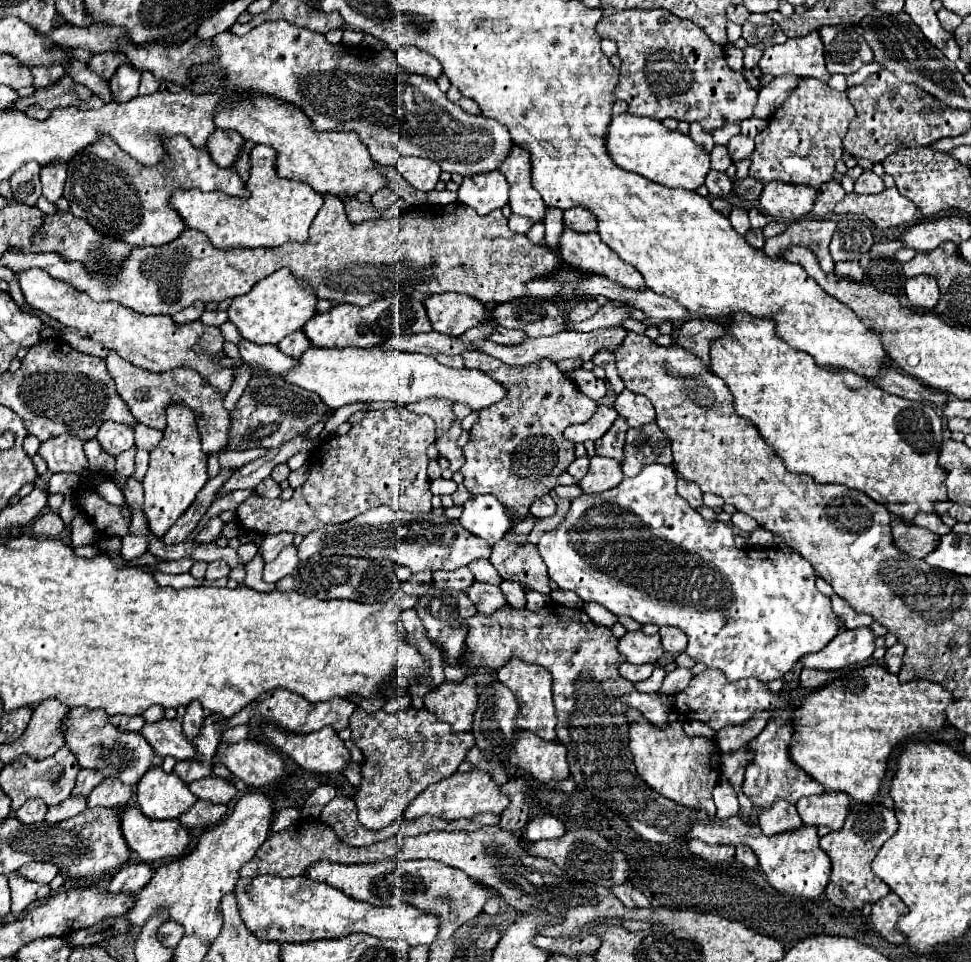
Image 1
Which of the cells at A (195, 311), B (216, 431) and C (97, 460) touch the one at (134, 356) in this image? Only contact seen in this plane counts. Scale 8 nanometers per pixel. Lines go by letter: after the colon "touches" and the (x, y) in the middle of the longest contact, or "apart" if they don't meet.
A: touches (184, 323)
B: touches (168, 369)
C: apart

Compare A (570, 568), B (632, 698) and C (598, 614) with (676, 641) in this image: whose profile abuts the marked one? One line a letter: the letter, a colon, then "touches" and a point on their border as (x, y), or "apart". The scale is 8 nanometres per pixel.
A: touches (681, 630)
B: apart
C: apart

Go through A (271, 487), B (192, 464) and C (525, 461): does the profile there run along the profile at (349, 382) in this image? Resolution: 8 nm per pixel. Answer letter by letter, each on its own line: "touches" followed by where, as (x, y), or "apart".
A: apart
B: apart
C: touches (492, 379)

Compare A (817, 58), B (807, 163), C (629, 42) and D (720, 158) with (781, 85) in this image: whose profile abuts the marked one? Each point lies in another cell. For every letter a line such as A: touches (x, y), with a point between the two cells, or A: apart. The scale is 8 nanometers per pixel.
A: touches (789, 74)
B: touches (784, 100)
C: touches (755, 103)
D: apart

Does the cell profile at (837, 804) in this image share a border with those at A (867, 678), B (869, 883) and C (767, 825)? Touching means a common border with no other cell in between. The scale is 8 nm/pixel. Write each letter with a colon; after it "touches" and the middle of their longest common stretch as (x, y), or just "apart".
A: touches (840, 791)
B: touches (845, 817)
C: touches (798, 814)

